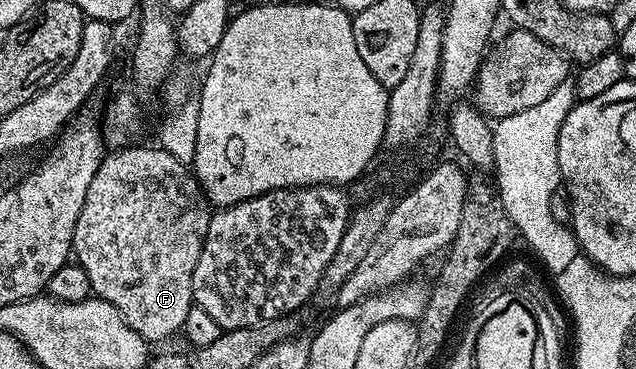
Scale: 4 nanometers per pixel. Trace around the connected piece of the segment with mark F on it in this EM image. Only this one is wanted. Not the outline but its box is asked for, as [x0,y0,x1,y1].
[71,146,213,342]

